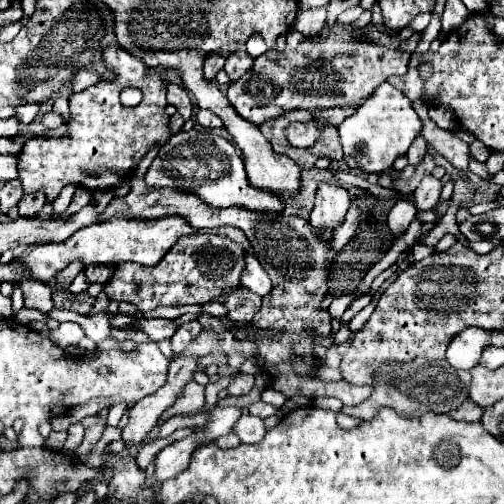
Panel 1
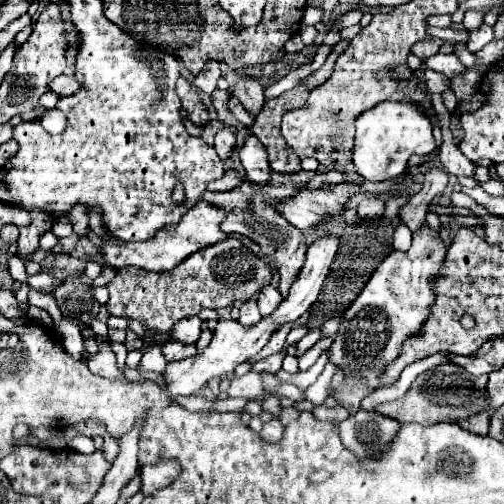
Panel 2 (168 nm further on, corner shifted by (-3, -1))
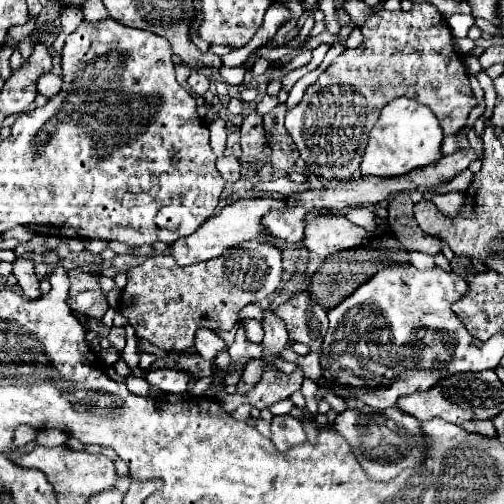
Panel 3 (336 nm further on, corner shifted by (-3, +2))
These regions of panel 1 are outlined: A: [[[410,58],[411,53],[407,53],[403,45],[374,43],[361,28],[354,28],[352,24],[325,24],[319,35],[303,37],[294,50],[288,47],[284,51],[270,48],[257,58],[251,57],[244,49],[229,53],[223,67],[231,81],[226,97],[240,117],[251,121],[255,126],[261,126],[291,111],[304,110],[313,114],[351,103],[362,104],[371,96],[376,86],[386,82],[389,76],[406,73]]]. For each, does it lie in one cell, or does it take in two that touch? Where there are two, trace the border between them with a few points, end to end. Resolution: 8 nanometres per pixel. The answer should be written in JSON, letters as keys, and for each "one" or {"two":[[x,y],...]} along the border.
{"A":{"two":[[254,58],[251,65],[242,75],[231,82]]}}

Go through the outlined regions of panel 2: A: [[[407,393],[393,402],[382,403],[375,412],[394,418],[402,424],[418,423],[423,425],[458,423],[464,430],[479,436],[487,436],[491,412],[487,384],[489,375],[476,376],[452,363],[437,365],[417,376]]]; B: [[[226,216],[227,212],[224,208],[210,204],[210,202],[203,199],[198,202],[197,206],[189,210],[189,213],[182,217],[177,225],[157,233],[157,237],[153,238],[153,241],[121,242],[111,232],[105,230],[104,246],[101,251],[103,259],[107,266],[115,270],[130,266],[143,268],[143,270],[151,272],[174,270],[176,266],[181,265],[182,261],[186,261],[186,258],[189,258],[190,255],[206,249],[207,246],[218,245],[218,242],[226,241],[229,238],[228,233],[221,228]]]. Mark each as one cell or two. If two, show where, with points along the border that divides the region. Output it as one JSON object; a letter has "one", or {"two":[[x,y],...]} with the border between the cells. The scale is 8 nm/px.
{"A":{"two":[[488,411],[482,410],[470,414],[456,422]]},"B":"one"}

